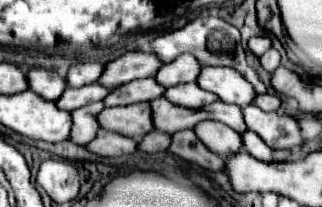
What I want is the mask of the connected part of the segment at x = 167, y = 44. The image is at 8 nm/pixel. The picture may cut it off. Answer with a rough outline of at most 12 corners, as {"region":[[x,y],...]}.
{"region":[[198,17],[150,43],[164,63],[192,53],[202,65],[240,71],[256,91],[238,29]]}

